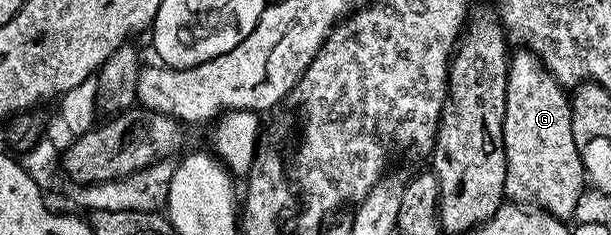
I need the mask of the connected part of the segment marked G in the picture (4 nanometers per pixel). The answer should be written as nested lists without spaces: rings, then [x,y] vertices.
[[[526,48],[516,49],[510,55],[503,147],[507,161],[504,195],[519,204],[534,204],[555,218],[570,219],[570,214],[578,208],[579,201],[583,198],[583,186],[585,187],[583,161],[577,152],[577,140],[573,140],[571,98],[568,91],[544,68],[540,58]]]

